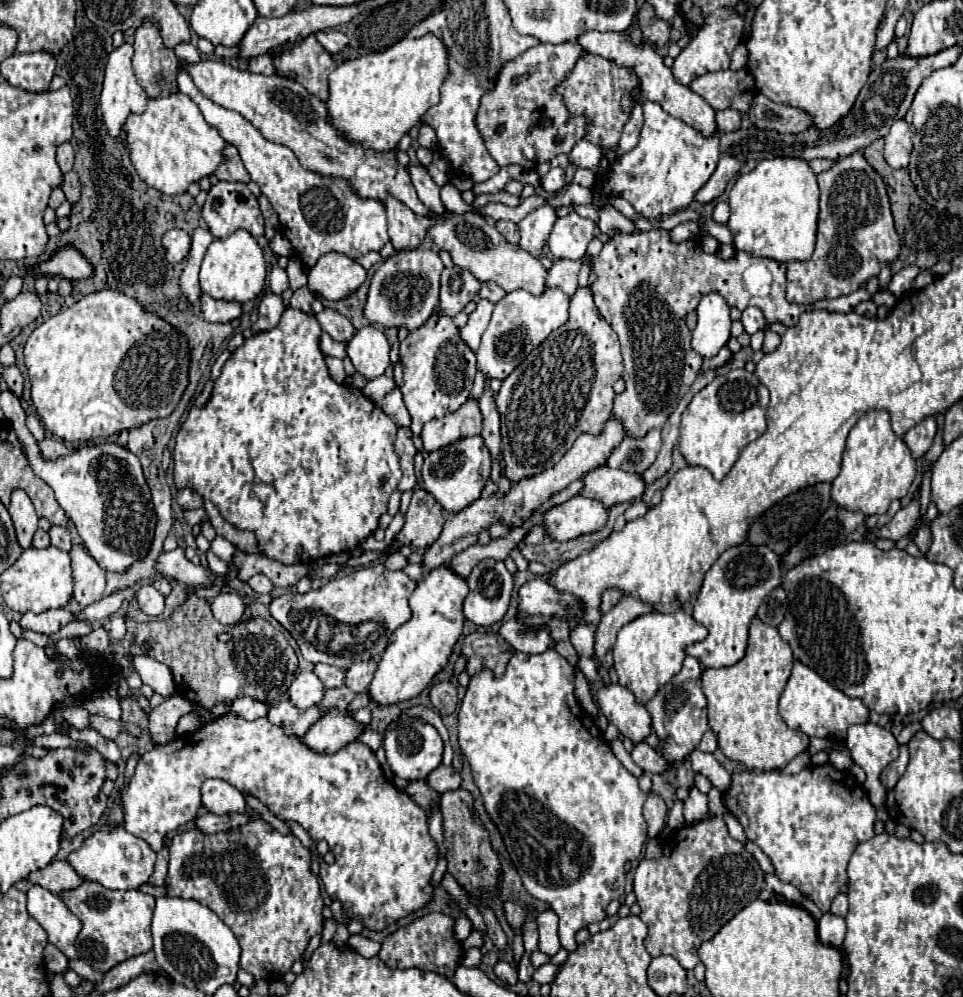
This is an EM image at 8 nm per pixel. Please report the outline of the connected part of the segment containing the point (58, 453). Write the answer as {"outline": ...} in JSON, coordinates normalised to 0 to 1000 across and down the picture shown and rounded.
{"outline":[[[47,432],[47,440],[40,442],[40,450],[43,450],[43,458],[47,462],[57,462],[57,460],[61,460],[61,458],[72,456],[72,454],[78,452],[76,448],[70,448],[63,440],[57,440],[51,432]]]}

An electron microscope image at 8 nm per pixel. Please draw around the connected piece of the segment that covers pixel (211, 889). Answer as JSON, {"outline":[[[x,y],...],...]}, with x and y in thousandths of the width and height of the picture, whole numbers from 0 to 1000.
{"outline":[[[261,821],[242,834],[223,838],[213,838],[205,831],[186,836],[180,840],[175,856],[175,876],[171,882],[173,898],[207,904],[225,916],[227,922],[244,936],[250,948],[250,972],[261,976],[267,984],[292,982],[298,974],[302,974],[304,966],[315,960],[323,940],[335,934],[335,902],[331,896],[331,886],[321,874],[321,854],[306,838],[292,838],[277,823]]]}

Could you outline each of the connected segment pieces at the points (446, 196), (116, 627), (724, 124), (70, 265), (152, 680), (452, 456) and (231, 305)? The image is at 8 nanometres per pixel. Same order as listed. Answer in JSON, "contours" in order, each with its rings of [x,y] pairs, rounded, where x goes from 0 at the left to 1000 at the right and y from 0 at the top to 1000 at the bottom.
{"contours":[[[[464,184],[464,186],[458,188],[458,202],[460,202],[460,208],[464,212],[470,212],[470,214],[487,214],[487,212],[493,212],[491,206],[487,206],[487,204],[481,202],[477,190],[470,188],[468,184]]],[[[116,619],[108,626],[108,631],[114,640],[124,643],[128,641],[131,635],[131,629],[128,619]]],[[[753,109],[753,111],[745,111],[745,127],[749,133],[757,133],[757,131],[765,131],[769,125],[769,115],[763,109]]],[[[67,246],[59,250],[59,254],[55,254],[49,262],[28,268],[26,272],[28,276],[53,276],[72,282],[92,280],[99,276],[94,262],[78,246]]],[[[138,659],[138,669],[144,675],[144,679],[148,681],[151,687],[159,689],[161,695],[165,697],[175,697],[180,693],[180,679],[178,679],[178,671],[173,671],[173,667],[157,661],[157,659]]],[[[483,438],[441,458],[439,464],[439,490],[445,492],[464,515],[477,515],[497,501],[510,472],[508,452],[499,438]]],[[[209,296],[209,314],[215,322],[238,324],[252,316],[252,308],[246,302],[232,302],[232,300],[221,300],[217,296]]]]}

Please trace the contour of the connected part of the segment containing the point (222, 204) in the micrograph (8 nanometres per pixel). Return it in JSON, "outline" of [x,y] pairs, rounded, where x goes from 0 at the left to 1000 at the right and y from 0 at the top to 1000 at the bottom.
{"outline":[[[227,182],[225,186],[221,186],[211,206],[211,220],[225,240],[236,240],[246,230],[256,230],[265,240],[273,236],[273,218],[267,206],[267,198],[256,190],[254,184]]]}

